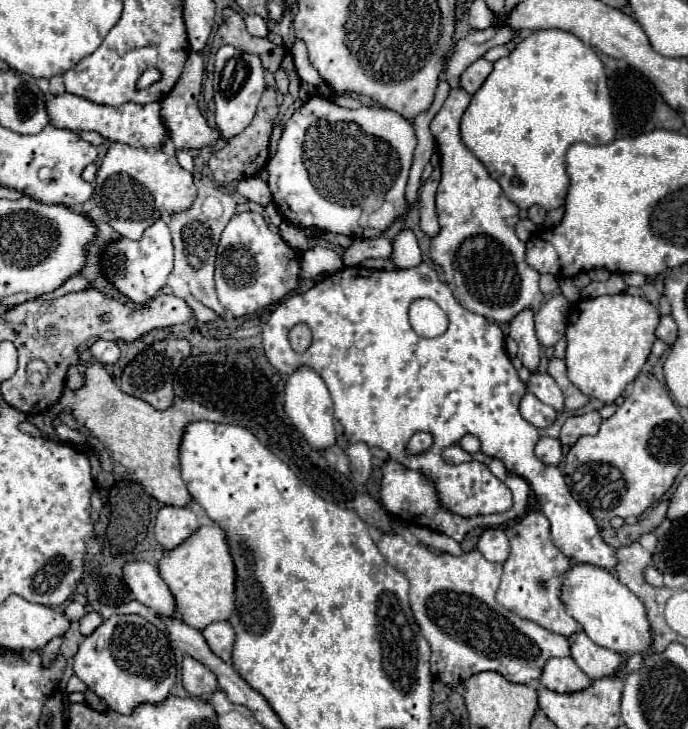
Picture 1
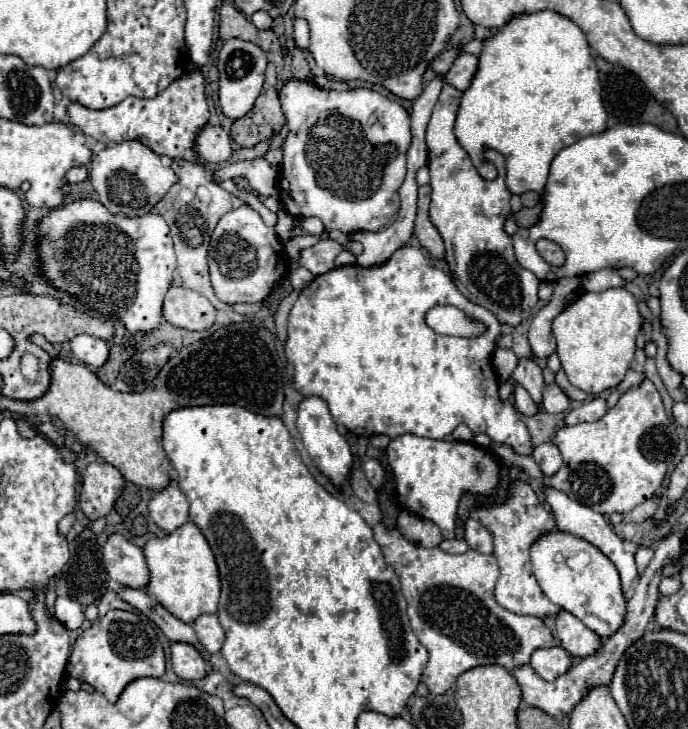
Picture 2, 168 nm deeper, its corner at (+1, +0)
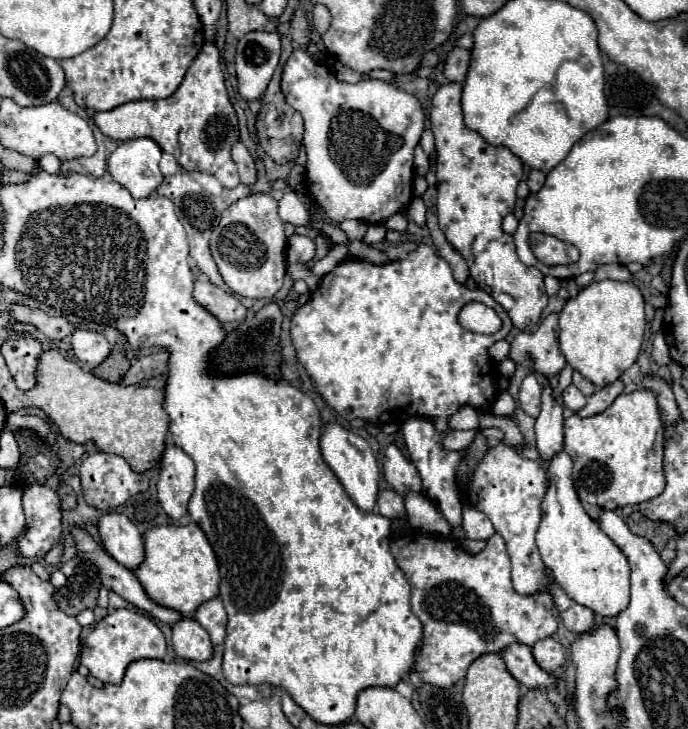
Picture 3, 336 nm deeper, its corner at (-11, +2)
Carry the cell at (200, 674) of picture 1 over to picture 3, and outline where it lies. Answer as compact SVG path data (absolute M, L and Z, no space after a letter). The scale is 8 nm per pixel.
M182 617L172 625L172 647L186 661L206 661L212 657L208 631L190 617Z

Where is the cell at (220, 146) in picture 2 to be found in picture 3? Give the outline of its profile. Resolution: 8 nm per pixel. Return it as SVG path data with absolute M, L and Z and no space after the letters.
M238 141L234 147L232 147L232 159L238 167L238 173L240 173L240 181L244 185L254 185L256 179L258 179L258 169L256 169L256 161L254 157L250 155L250 151L242 145L242 141Z

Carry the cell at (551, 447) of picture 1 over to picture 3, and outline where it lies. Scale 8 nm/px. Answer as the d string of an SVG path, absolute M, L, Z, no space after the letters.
M558 453L548 467L548 491L542 501L542 521L536 533L536 545L546 567L554 571L556 583L580 605L590 607L602 617L618 615L628 607L630 599L630 565L626 555L612 543L600 525L584 511L574 483L572 459L568 453Z

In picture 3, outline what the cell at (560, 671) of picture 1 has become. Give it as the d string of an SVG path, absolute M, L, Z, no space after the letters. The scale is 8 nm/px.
M552 637L536 641L532 645L532 655L534 655L536 663L544 671L556 671L556 669L560 669L562 663L564 663L564 657L566 657L564 647L556 639L552 639Z

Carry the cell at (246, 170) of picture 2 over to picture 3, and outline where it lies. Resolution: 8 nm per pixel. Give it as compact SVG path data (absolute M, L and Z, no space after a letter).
M204 43L176 93L166 99L132 101L112 111L96 113L94 123L106 137L114 141L148 137L156 141L164 153L174 155L186 171L214 175L222 183L222 187L232 189L240 185L238 169L230 157L232 143L238 143L240 139L238 117L224 87L220 53L212 43Z

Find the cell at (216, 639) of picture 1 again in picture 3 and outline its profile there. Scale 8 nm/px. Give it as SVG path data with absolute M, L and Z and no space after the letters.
M218 597L204 601L198 611L194 613L194 617L198 617L198 623L208 631L210 639L214 645L220 645L224 641L226 635L226 611L224 605L220 603Z

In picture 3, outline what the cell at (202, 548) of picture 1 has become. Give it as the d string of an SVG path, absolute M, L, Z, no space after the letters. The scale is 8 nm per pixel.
M188 523L188 525L156 525L144 531L144 561L140 563L140 567L134 571L134 575L138 577L140 585L144 587L146 595L158 603L164 605L168 609L178 611L180 615L194 615L196 607L200 603L204 603L204 599L214 599L216 595L216 587L220 585L220 571L216 567L216 557L212 555L212 547L208 543L208 539L204 539L204 531L200 531L200 527L196 527L196 523Z

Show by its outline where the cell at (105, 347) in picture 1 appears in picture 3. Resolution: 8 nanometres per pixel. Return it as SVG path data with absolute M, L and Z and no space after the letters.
M78 329L72 333L72 351L86 369L94 369L108 357L110 345L100 333Z

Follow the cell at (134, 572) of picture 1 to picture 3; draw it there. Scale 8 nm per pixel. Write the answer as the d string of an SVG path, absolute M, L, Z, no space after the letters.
M104 513L98 519L104 549L124 567L136 569L144 561L144 539L138 527L124 513Z

